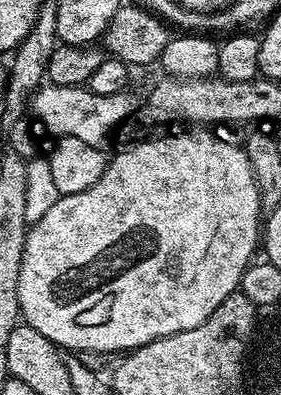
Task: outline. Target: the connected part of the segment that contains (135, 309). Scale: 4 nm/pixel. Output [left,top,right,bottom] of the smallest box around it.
[17,127,262,354]

